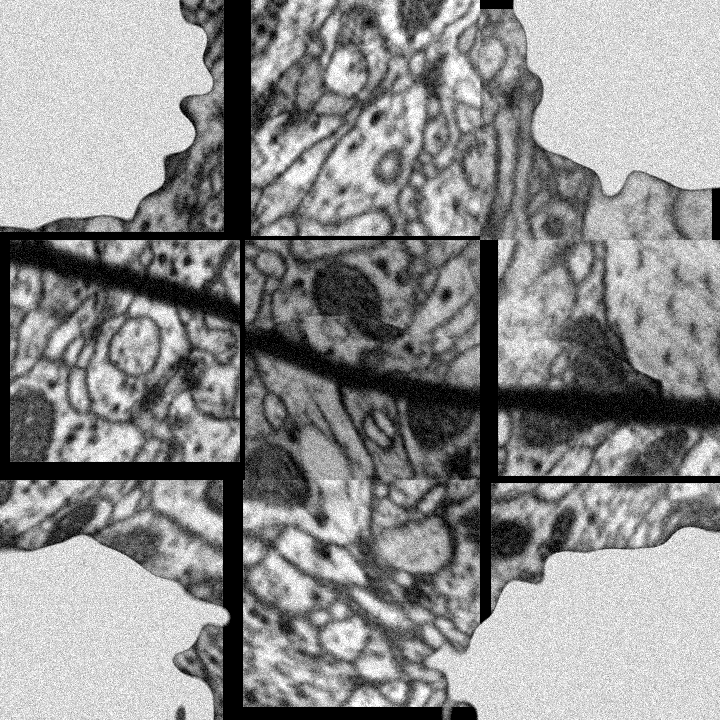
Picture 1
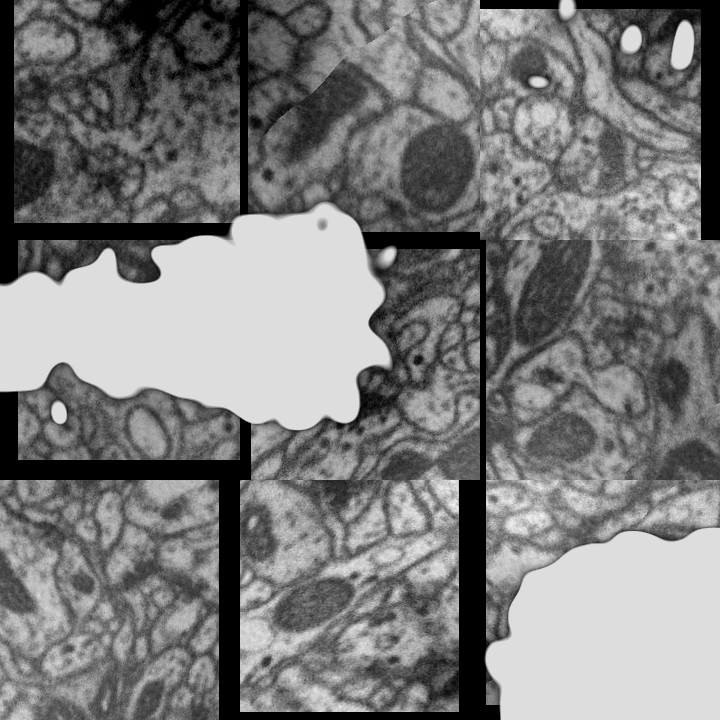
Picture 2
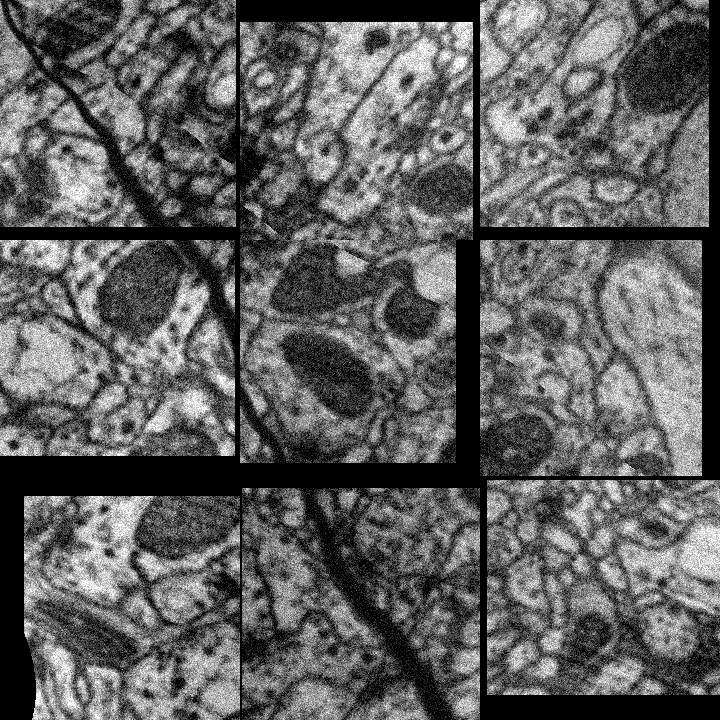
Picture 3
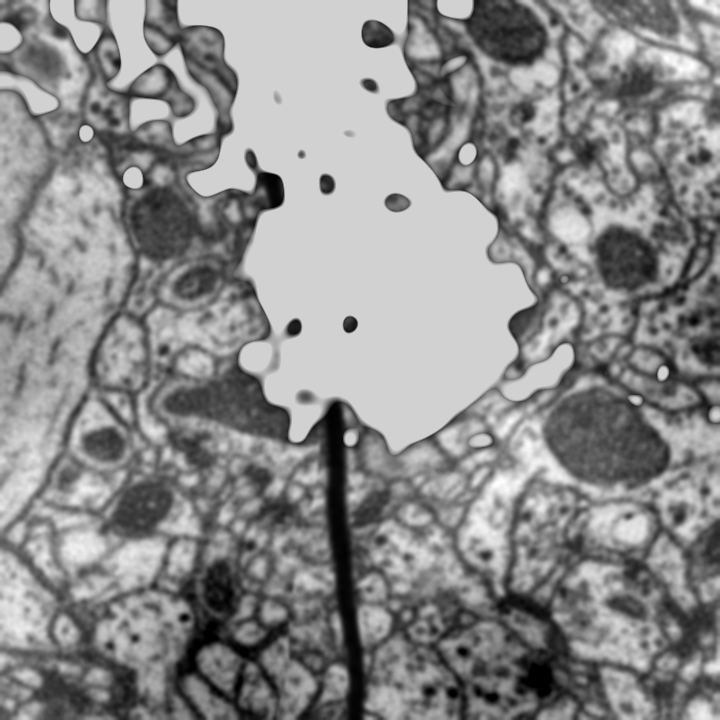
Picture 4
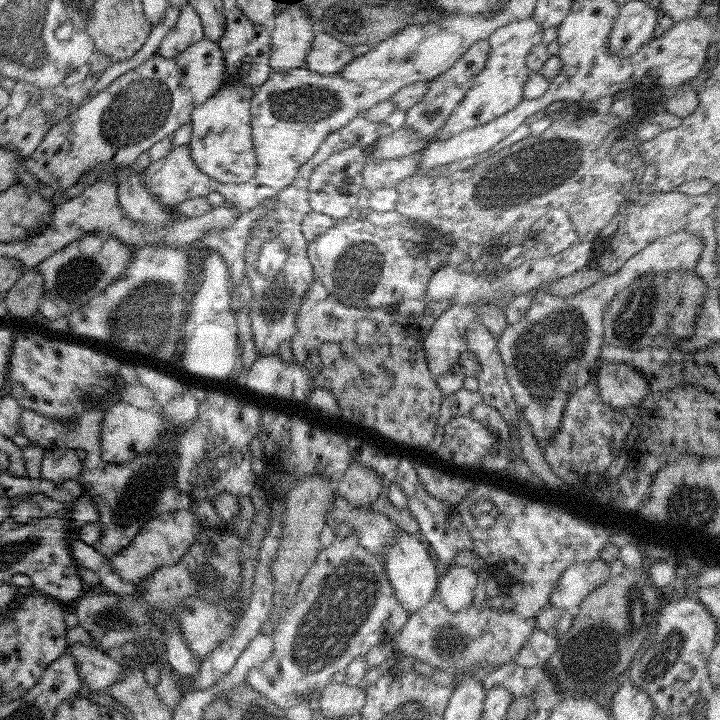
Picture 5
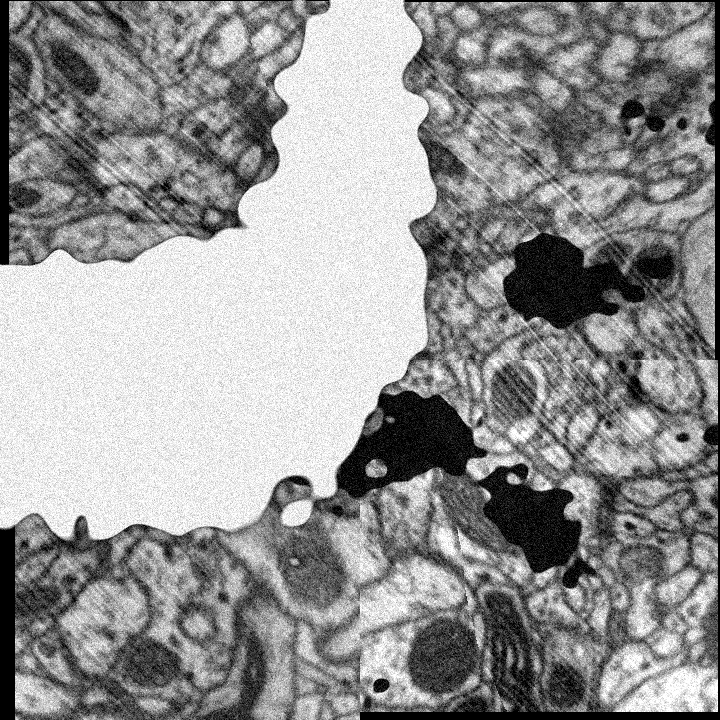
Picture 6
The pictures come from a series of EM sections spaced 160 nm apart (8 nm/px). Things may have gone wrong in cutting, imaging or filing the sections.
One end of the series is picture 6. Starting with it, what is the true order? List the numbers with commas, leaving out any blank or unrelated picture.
6, 2, 5, 3, 4, 1

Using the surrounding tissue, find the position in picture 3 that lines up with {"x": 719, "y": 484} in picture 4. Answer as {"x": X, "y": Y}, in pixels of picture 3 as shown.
{"x": 83, "y": 568}

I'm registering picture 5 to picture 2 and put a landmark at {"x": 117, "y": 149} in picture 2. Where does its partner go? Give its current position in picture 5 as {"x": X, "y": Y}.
{"x": 647, "y": 149}

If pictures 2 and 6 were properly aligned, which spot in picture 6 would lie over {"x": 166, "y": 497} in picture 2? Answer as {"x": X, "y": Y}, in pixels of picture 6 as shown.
{"x": 637, "y": 434}

